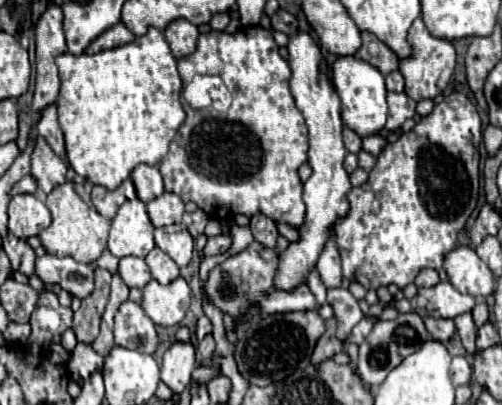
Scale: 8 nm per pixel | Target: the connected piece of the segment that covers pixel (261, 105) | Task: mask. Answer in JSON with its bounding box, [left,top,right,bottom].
[158,26,308,228]

